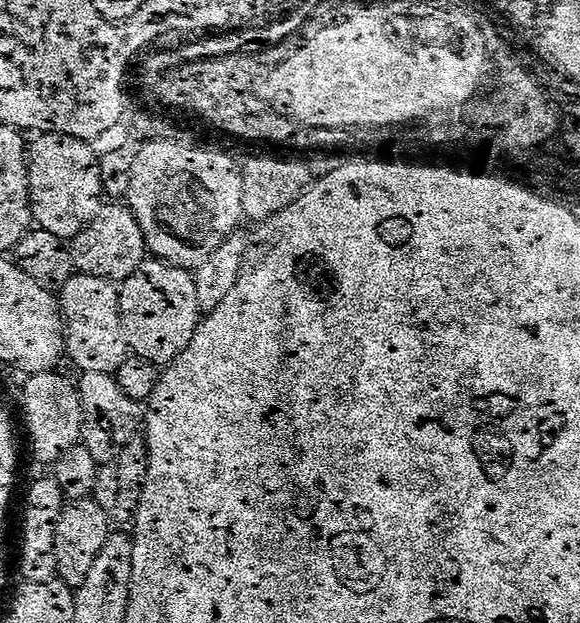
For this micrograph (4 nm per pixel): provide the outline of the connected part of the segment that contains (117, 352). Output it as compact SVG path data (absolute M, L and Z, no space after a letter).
M81 274L71 276L60 290L60 307L66 329L65 355L78 367L79 373L117 374L127 356L131 355L126 328L122 324L119 291L115 281Z

